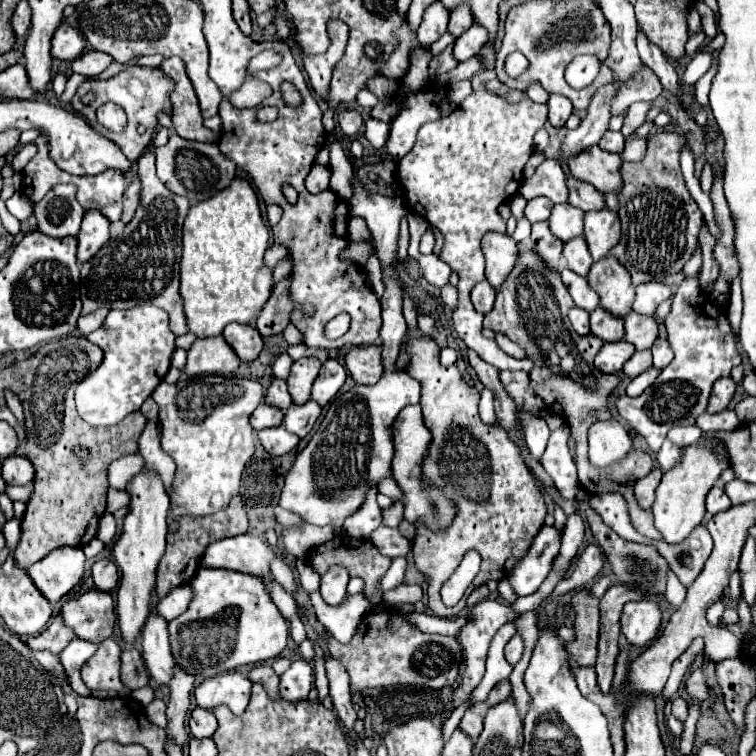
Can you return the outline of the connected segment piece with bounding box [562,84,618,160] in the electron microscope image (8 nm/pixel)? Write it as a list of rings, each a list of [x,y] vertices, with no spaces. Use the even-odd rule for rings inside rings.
[[[612,84],[600,86],[596,90],[580,126],[576,130],[570,130],[562,142],[562,158],[564,160],[568,156],[578,154],[578,152],[586,150],[588,146],[594,146],[600,142],[602,134],[608,130],[608,122],[612,118],[610,110],[612,110],[612,102],[614,102],[616,94],[618,94],[618,88]]]

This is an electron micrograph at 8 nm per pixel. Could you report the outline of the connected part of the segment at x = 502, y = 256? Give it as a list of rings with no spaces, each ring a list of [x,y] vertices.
[[[486,232],[482,238],[482,252],[486,256],[486,280],[498,288],[514,268],[518,246],[508,234]]]

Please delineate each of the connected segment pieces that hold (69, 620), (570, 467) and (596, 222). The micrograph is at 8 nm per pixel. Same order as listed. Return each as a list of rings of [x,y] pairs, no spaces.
[[[88,590],[78,598],[64,602],[60,616],[78,638],[86,638],[98,644],[112,636],[116,624],[114,600],[110,592],[102,590]]]
[[[556,430],[550,434],[550,440],[540,464],[552,476],[560,496],[564,500],[572,500],[580,490],[580,486],[576,476],[576,464],[572,462],[566,446],[566,430]]]
[[[602,208],[596,212],[584,214],[584,238],[588,242],[590,254],[594,260],[604,258],[620,238],[620,222],[616,212]]]

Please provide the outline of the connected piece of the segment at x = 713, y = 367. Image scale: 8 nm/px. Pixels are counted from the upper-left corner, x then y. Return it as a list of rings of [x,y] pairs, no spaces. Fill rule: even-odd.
[[[698,274],[690,276],[690,278],[684,278],[684,282],[680,284],[678,292],[674,294],[672,310],[664,320],[664,326],[668,330],[668,342],[670,342],[670,346],[674,350],[674,360],[666,368],[662,368],[662,372],[656,378],[654,386],[646,388],[638,398],[622,396],[616,402],[616,408],[622,414],[622,418],[628,420],[628,424],[640,436],[644,436],[644,440],[648,442],[648,446],[654,452],[660,450],[660,446],[662,446],[662,442],[664,442],[670,428],[674,428],[674,426],[692,426],[696,422],[696,418],[706,412],[708,398],[710,398],[710,392],[712,392],[712,384],[722,376],[730,376],[730,370],[734,366],[742,364],[742,358],[740,358],[738,348],[736,348],[736,334],[734,334],[732,324],[728,320],[726,308],[716,306],[716,302],[708,296],[708,292],[700,290]]]

